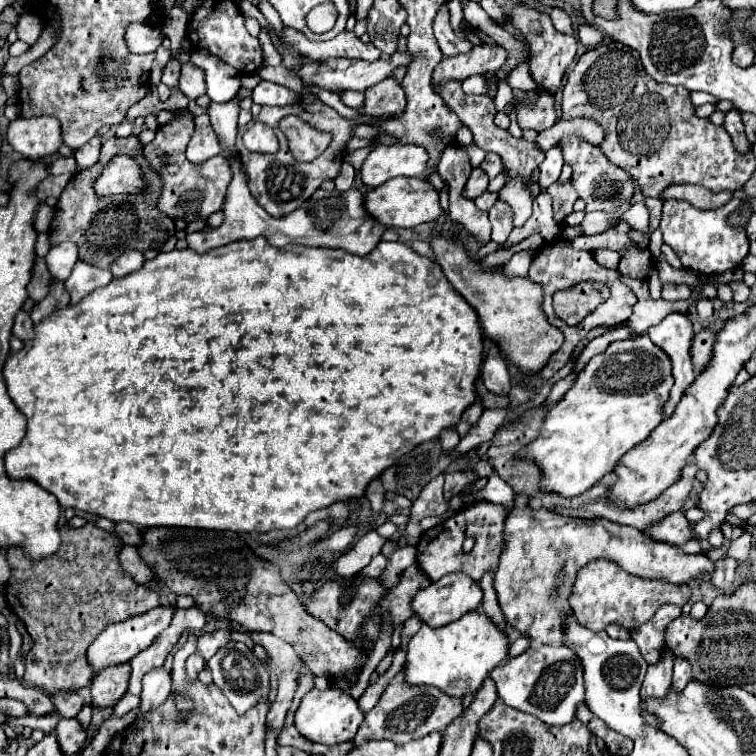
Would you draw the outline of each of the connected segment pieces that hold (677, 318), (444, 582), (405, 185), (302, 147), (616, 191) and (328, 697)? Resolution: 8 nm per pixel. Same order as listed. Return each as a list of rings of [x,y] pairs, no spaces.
[[[670,313],[662,319],[662,323],[650,327],[648,335],[672,359],[674,387],[670,389],[670,399],[664,405],[666,409],[664,417],[668,417],[672,409],[678,405],[680,397],[684,395],[684,389],[696,379],[696,371],[694,371],[692,355],[690,355],[690,347],[694,339],[692,321],[686,313]]]
[[[448,573],[428,589],[416,593],[412,609],[432,627],[442,627],[458,621],[468,611],[478,609],[484,593],[480,585],[464,573]]]
[[[394,177],[382,187],[376,187],[366,195],[366,209],[376,217],[384,227],[416,227],[426,221],[434,221],[442,215],[438,201],[438,191],[424,179],[414,177]]]
[[[284,117],[280,121],[280,129],[288,137],[294,159],[302,161],[302,163],[316,159],[328,147],[328,143],[332,139],[328,133],[316,131],[314,127],[310,127],[298,117]]]
[[[564,137],[564,141],[560,141],[560,147],[564,153],[564,161],[570,163],[570,167],[574,169],[572,185],[578,191],[580,199],[586,201],[586,211],[614,211],[622,203],[622,199],[630,201],[634,193],[634,181],[620,167],[612,165],[604,157],[600,147],[594,147],[580,137]]]
[[[330,687],[328,691],[312,689],[310,693],[304,695],[304,699],[296,711],[296,723],[294,725],[310,741],[334,745],[340,741],[350,741],[356,735],[362,721],[364,721],[364,713],[358,707],[358,701],[348,691],[344,691],[340,687]]]

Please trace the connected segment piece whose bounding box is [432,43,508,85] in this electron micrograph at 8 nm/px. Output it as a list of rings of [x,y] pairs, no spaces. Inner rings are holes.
[[[474,45],[468,53],[442,57],[440,65],[432,73],[432,85],[442,85],[446,81],[464,81],[472,75],[498,73],[508,63],[508,51],[500,45]]]

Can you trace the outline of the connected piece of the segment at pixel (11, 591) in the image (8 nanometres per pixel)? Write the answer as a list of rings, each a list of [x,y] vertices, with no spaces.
[[[64,525],[58,527],[58,533],[62,547],[56,555],[32,561],[22,547],[8,549],[6,553],[12,575],[4,595],[10,609],[24,621],[26,631],[34,639],[34,647],[26,657],[24,681],[48,693],[86,687],[92,681],[92,671],[88,669],[88,661],[84,661],[84,649],[88,649],[88,641],[104,625],[124,621],[160,605],[154,591],[122,573],[116,559],[122,541],[112,533],[94,525]]]

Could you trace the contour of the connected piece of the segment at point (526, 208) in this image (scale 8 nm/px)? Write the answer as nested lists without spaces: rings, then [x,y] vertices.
[[[514,177],[500,189],[500,199],[506,201],[514,209],[514,225],[520,227],[532,213],[532,197],[530,187],[524,177]]]

